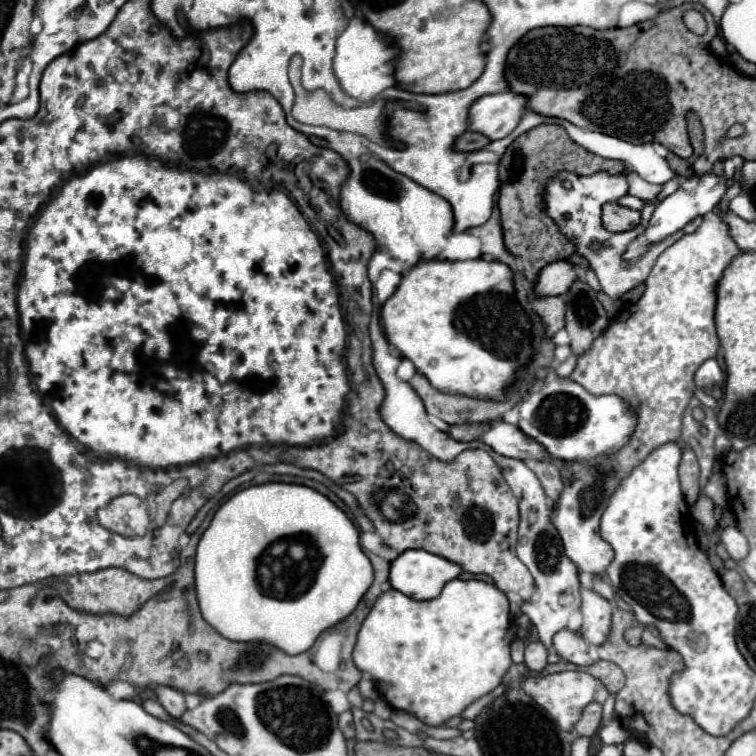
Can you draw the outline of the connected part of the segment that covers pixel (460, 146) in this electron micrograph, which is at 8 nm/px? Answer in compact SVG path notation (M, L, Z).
M466 131L464 135L460 135L460 137L456 139L454 151L460 151L460 153L472 153L472 151L484 149L488 143L490 143L488 137L480 135L480 133L474 133L474 131Z

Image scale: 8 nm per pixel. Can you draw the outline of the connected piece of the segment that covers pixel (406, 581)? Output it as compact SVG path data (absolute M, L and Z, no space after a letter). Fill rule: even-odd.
M404 551L390 563L390 585L412 599L436 599L444 585L460 575L460 567L428 551Z

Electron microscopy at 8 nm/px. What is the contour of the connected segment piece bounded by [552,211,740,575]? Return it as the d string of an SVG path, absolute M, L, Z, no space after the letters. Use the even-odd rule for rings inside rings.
M714 211L706 213L702 225L694 233L684 235L658 257L646 285L660 285L660 291L646 287L640 297L640 301L646 301L646 309L612 321L592 343L588 353L578 357L570 379L580 383L592 395L618 395L630 403L630 411L638 421L634 435L620 451L582 463L570 477L570 483L562 489L554 507L552 525L556 525L562 537L566 555L580 571L604 575L614 557L612 547L600 537L600 517L618 483L640 465L652 449L680 439L682 415L694 395L694 373L706 359L716 357L718 353L714 287L730 259L738 253L740 249L730 239L728 227L722 223L720 215ZM656 293L660 293L660 311Z

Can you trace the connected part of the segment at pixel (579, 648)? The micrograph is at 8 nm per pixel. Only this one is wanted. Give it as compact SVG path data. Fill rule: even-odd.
M568 629L558 631L554 635L552 647L568 663L574 663L578 667L594 665L594 659L590 657L590 645L578 633L572 633Z

